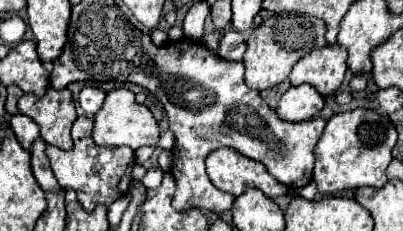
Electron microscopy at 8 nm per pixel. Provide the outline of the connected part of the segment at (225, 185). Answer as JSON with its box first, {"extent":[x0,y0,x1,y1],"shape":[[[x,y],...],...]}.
{"extent":[206,147,288,199],"shape":[[[230,147],[214,149],[206,157],[206,173],[214,187],[234,197],[242,195],[248,187],[260,189],[270,199],[288,193],[288,187],[270,177],[262,163],[248,159]]]}

